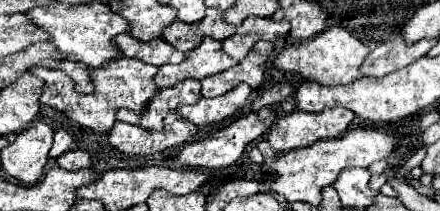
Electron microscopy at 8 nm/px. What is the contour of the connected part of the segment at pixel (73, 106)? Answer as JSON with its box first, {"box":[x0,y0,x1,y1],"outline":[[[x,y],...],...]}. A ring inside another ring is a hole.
{"box":[31,56,159,132],"outline":[[[121,56],[119,60],[111,60],[111,64],[103,64],[103,68],[89,68],[91,84],[95,84],[95,92],[91,96],[75,92],[75,84],[71,84],[71,78],[61,70],[35,68],[31,72],[45,82],[39,102],[43,102],[51,108],[57,108],[65,114],[71,114],[73,122],[79,122],[81,126],[87,126],[95,132],[109,132],[113,128],[117,108],[131,108],[141,114],[141,110],[145,108],[149,98],[159,92],[159,88],[153,82],[157,68],[143,64],[135,58],[125,58],[125,56]]]}

